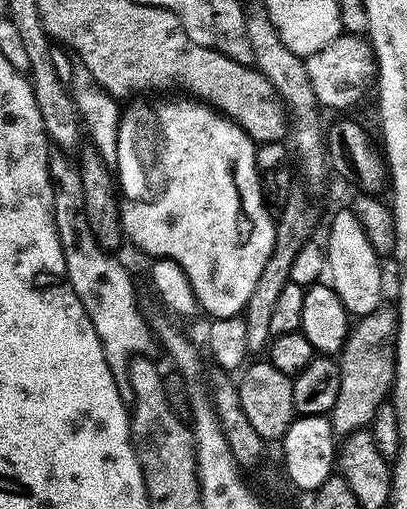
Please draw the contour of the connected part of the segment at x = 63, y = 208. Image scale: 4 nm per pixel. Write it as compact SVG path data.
M63 155L52 156L51 185L55 189L55 226L65 255L67 278L71 280L76 295L81 299L97 331L97 339L101 339L109 371L113 371L113 379L120 386L126 387L129 383L131 358L152 352L153 334L147 325L144 310L139 307L139 301L135 298L135 285L131 282L130 271L115 258L118 256L104 251L89 231L89 223L83 214L79 170L66 159L68 158Z

